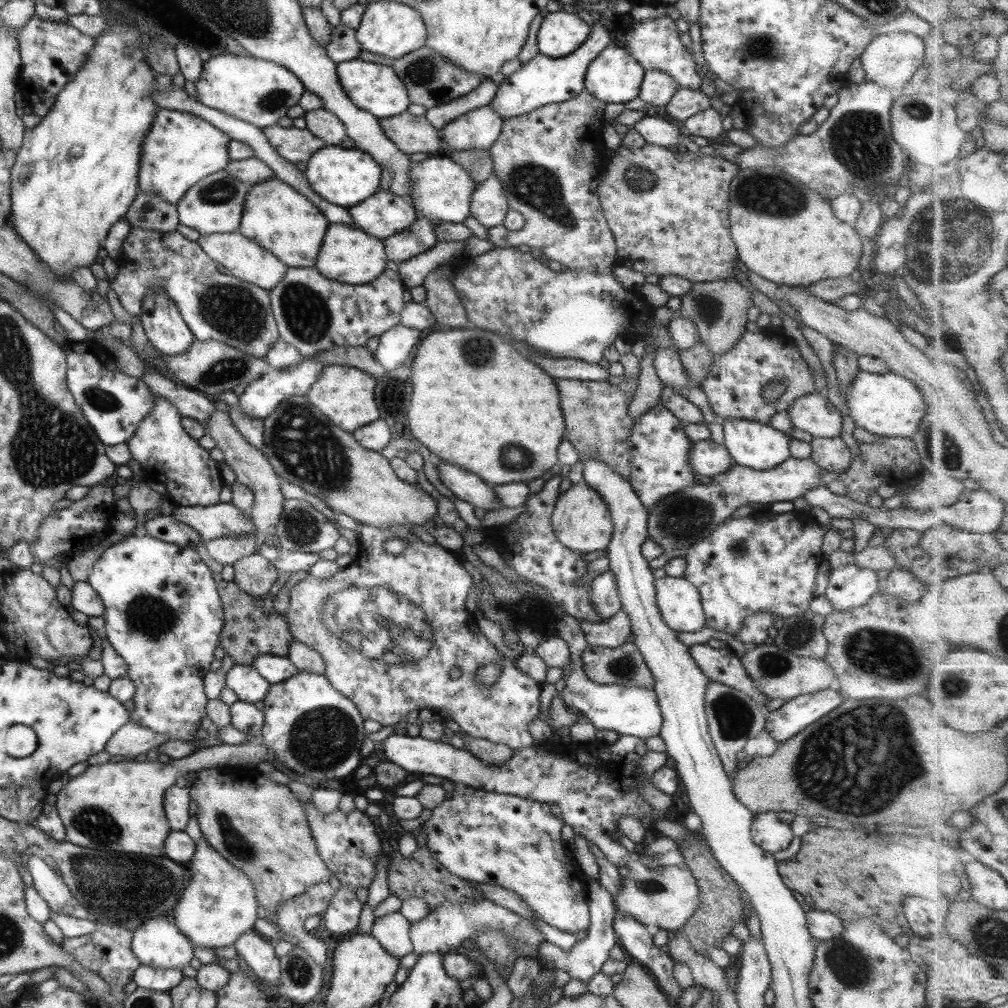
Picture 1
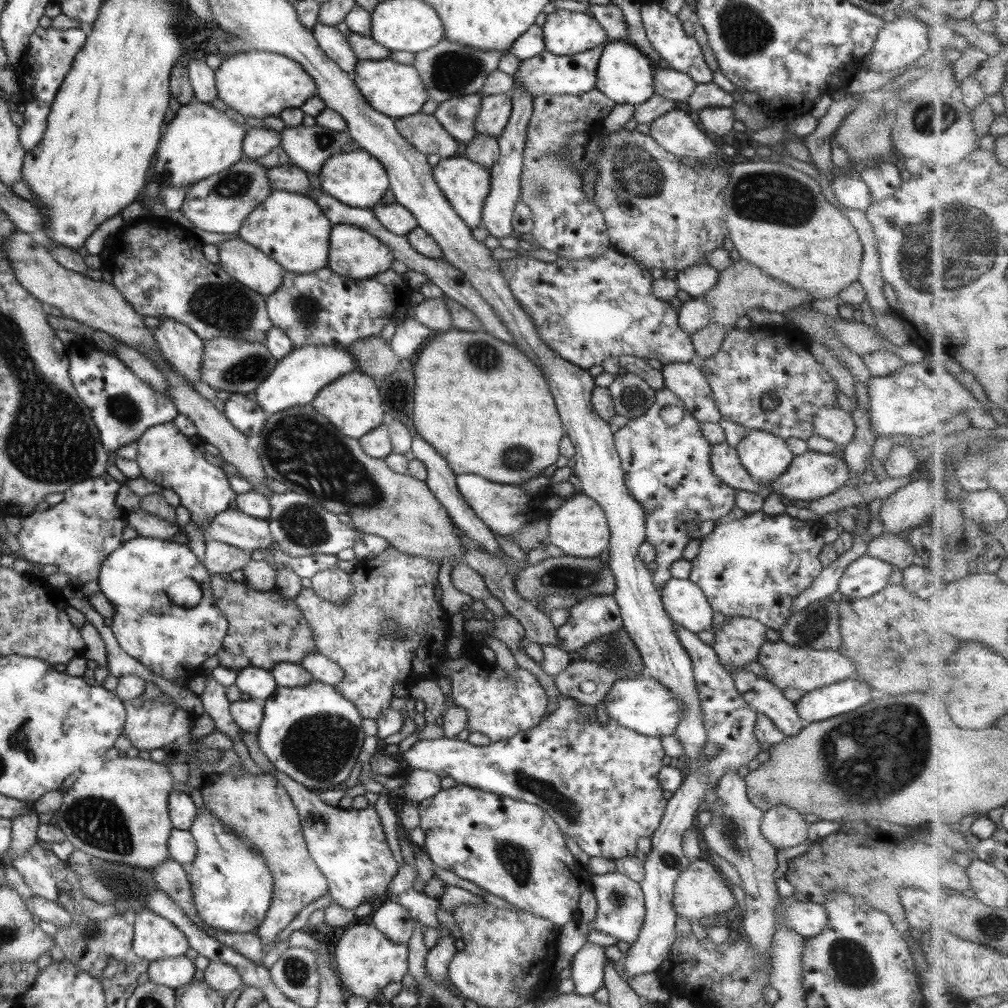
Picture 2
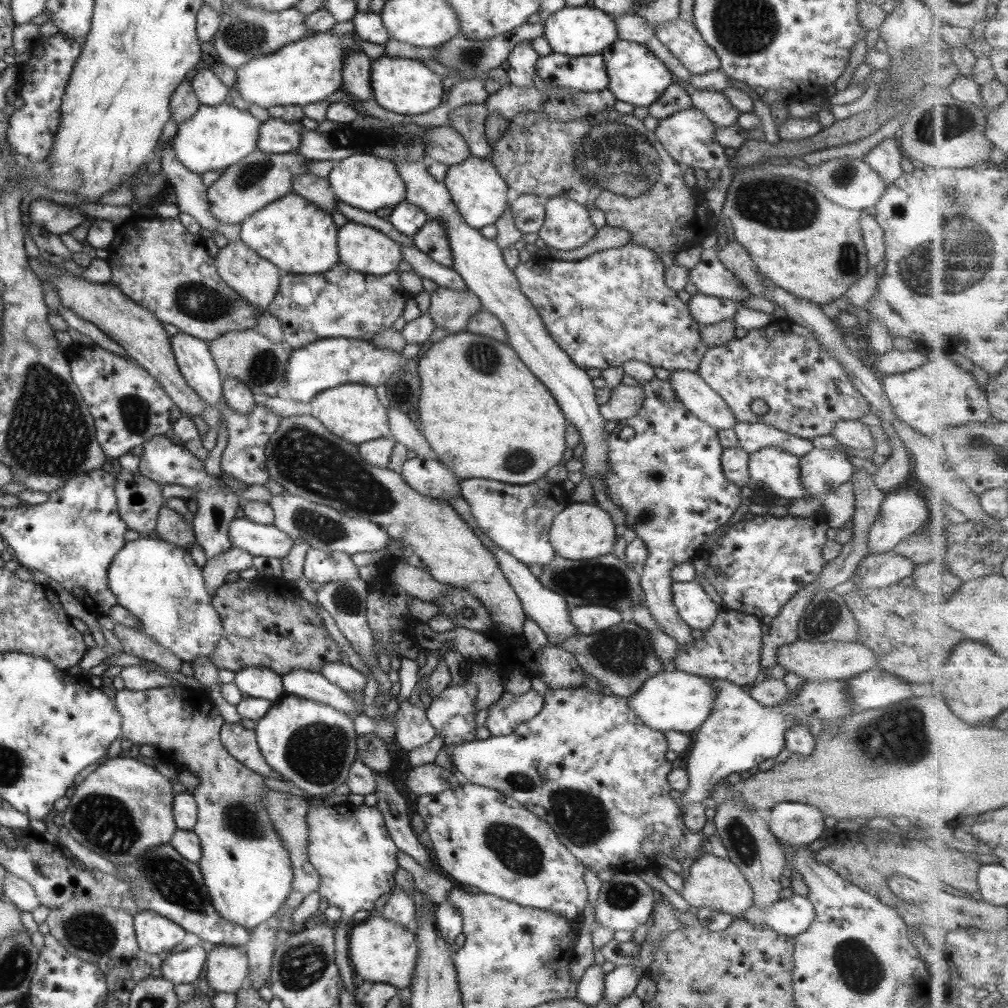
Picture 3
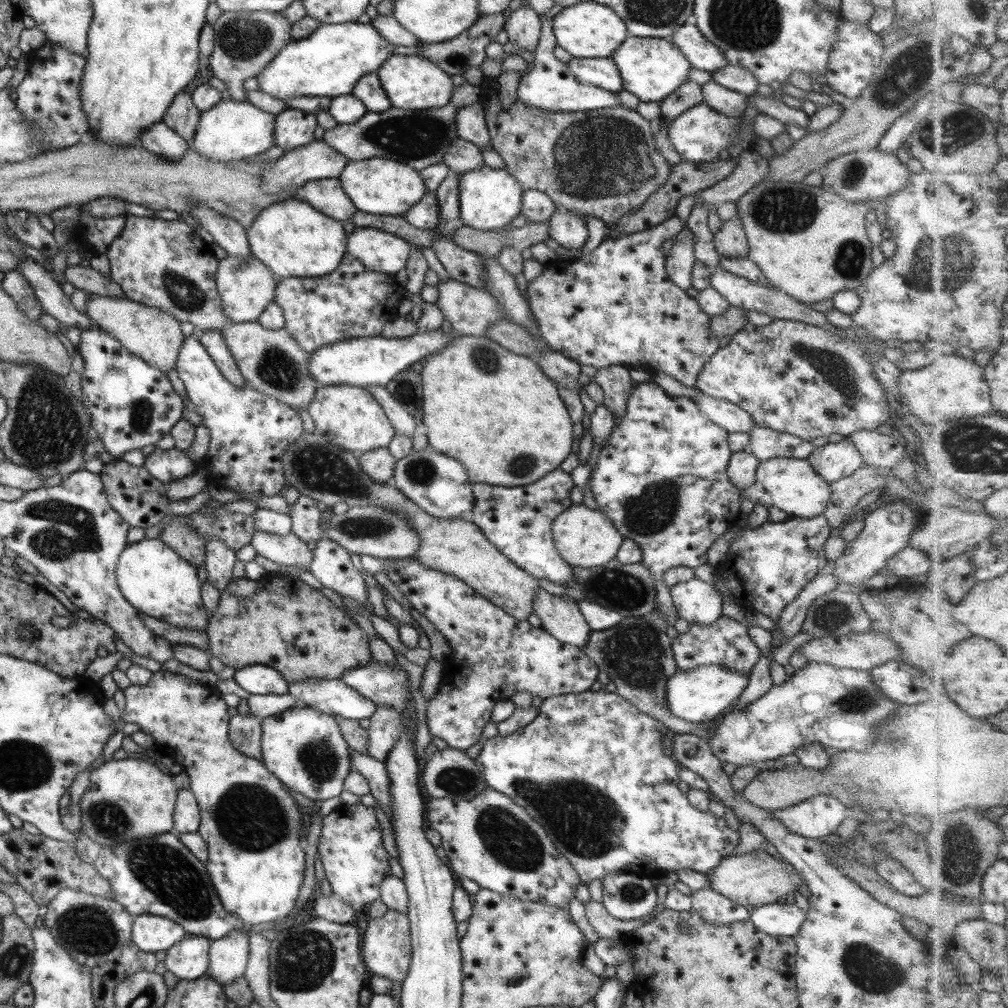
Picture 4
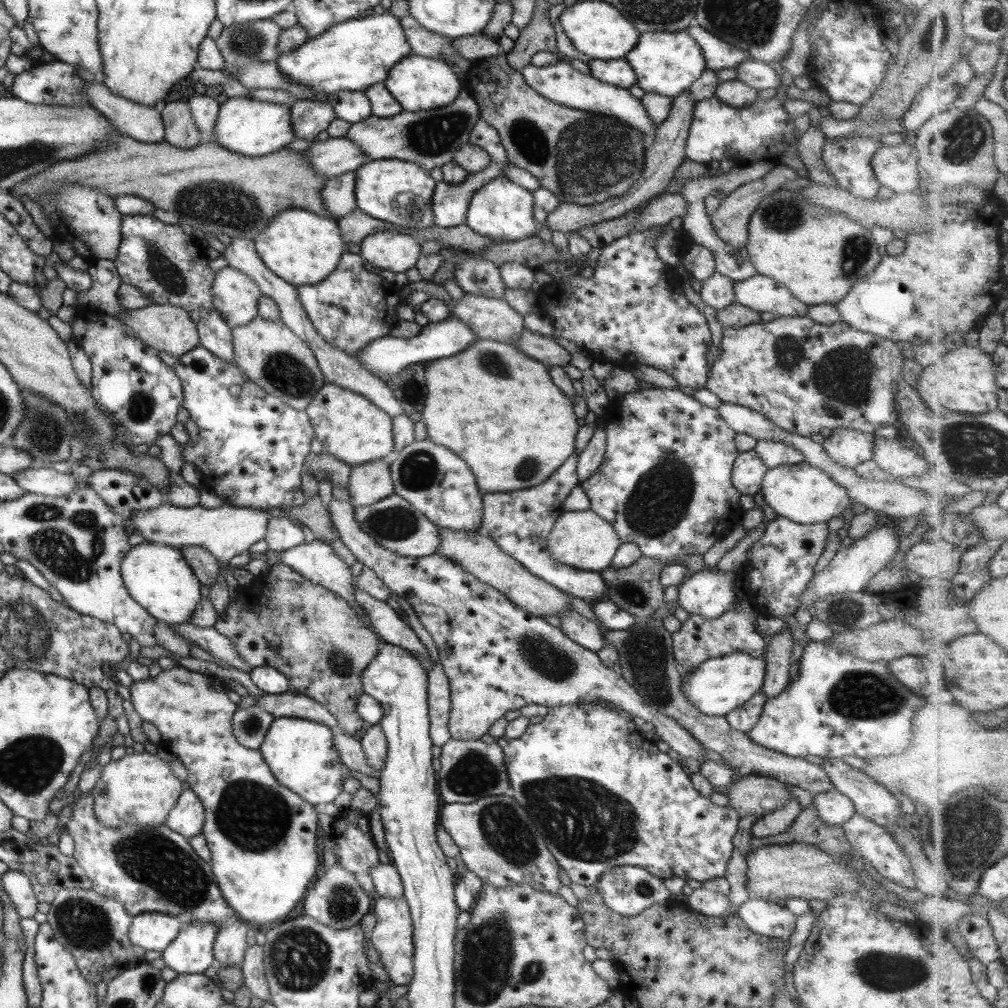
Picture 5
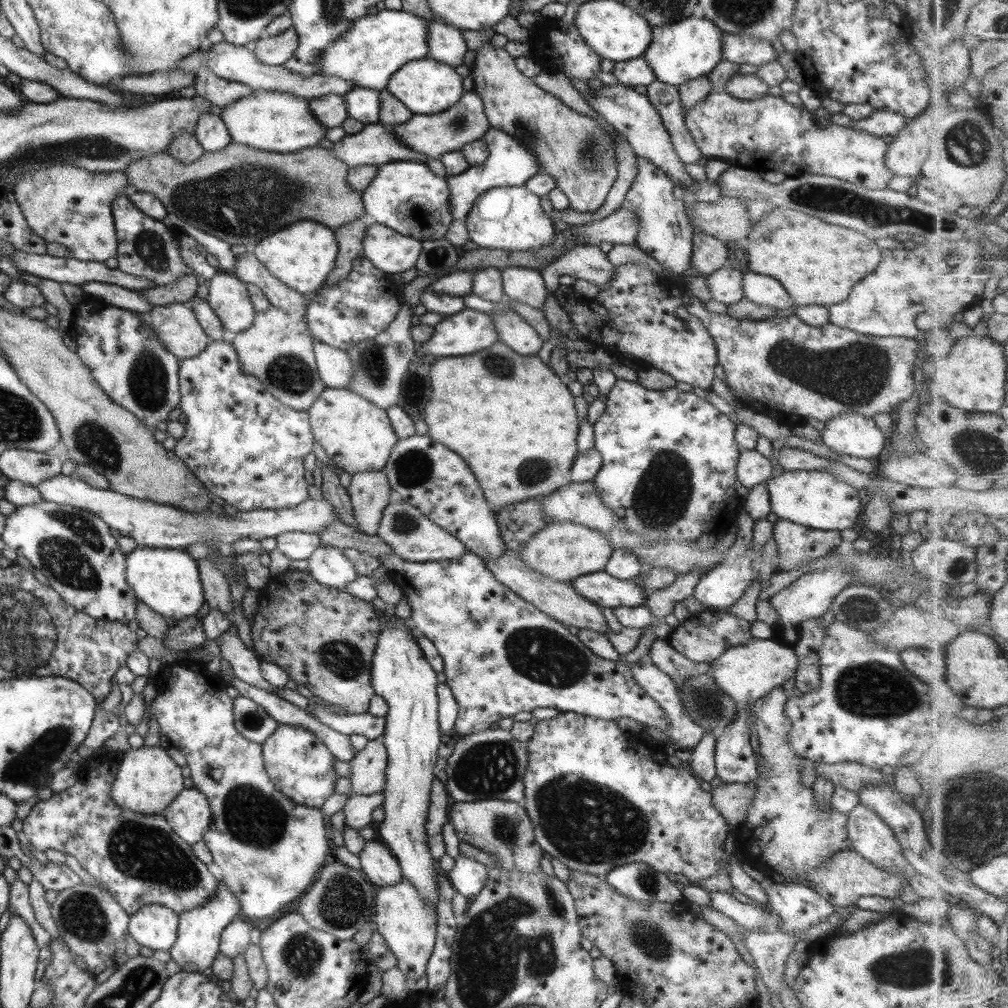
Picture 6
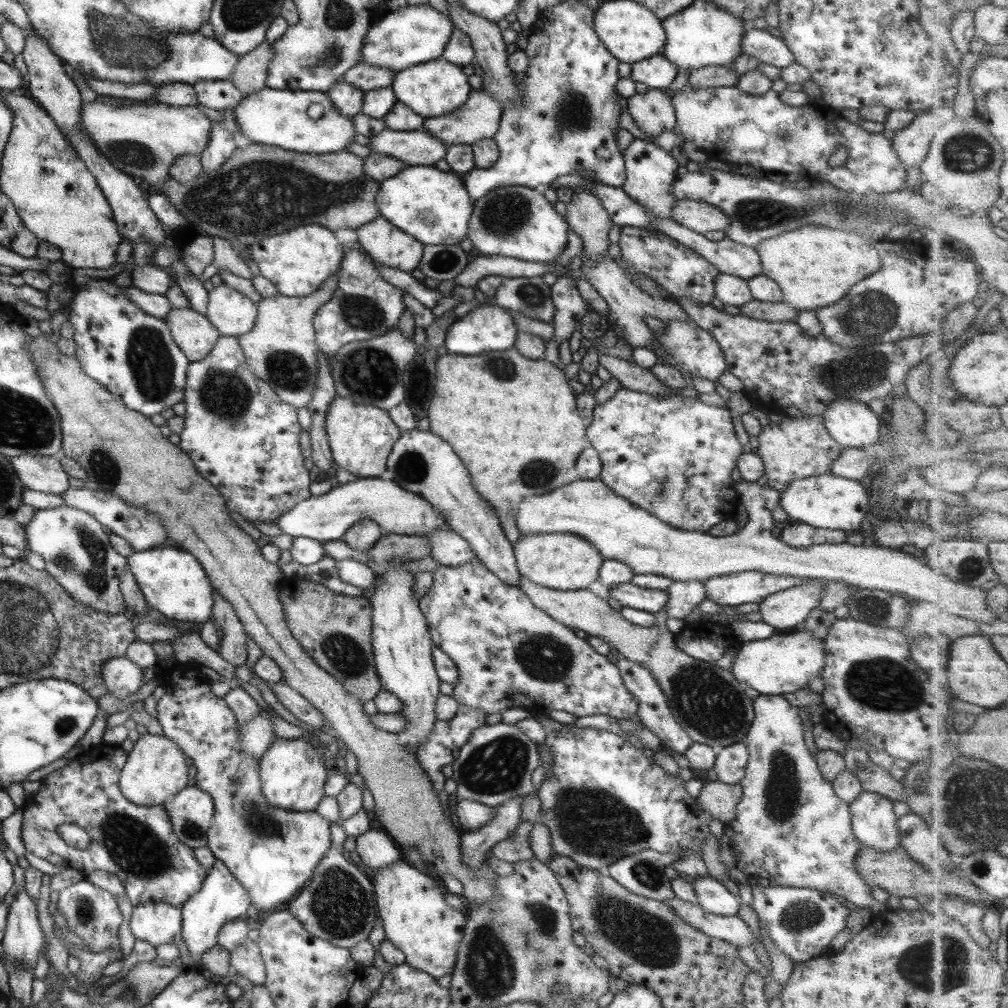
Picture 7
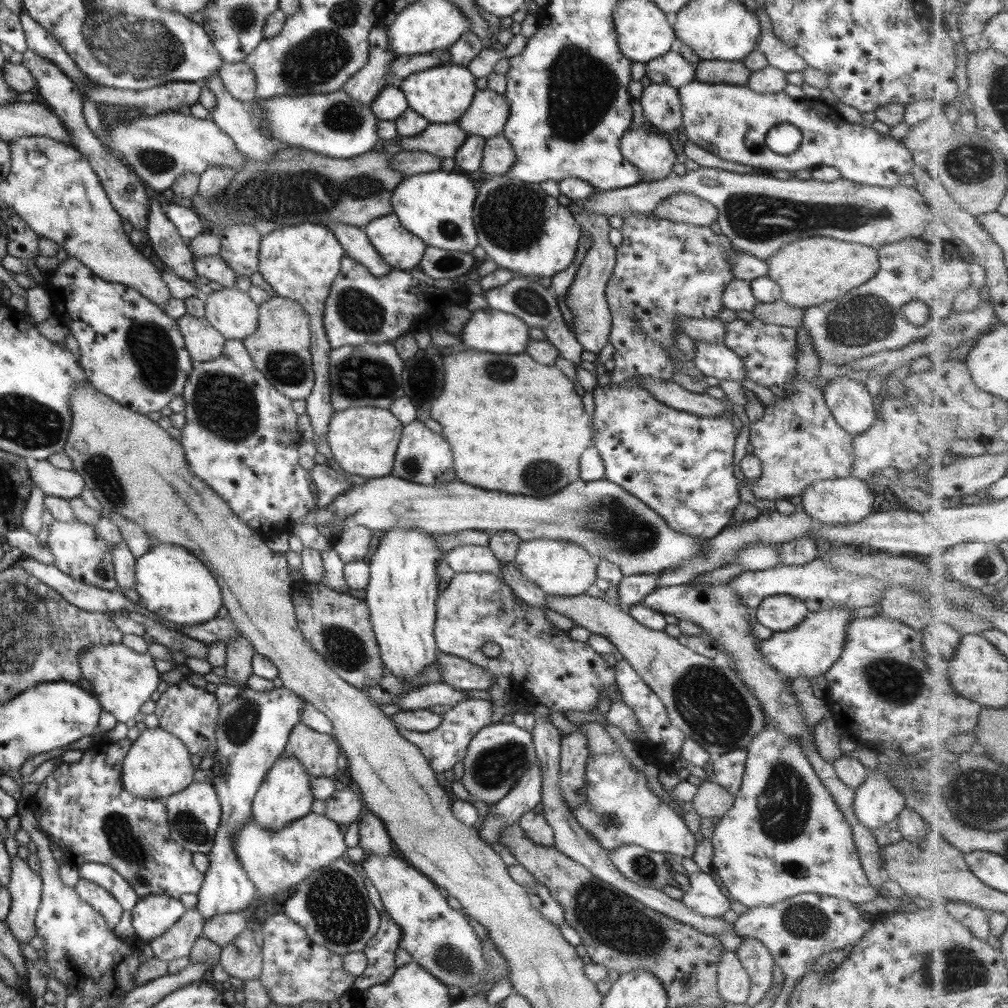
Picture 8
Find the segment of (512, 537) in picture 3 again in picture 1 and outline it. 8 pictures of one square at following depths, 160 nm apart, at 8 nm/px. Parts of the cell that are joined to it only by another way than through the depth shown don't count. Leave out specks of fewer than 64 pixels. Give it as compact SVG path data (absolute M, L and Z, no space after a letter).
M433 459L433 463L435 461L439 482L446 486L453 496L468 502L471 506L484 508L486 511L502 508L489 485L476 474L444 460Z

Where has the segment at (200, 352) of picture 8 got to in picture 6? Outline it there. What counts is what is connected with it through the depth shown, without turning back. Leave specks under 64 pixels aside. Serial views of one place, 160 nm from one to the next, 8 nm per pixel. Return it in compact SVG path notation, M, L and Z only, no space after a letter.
M186 304L155 306L146 316L147 324L159 343L178 361L199 354L210 342Z

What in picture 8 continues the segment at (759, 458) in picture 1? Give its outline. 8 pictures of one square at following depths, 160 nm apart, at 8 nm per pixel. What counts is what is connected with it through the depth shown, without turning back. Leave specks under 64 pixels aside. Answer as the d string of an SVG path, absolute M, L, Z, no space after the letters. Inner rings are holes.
M843 477L820 480L807 485L800 494L802 511L816 522L827 526L843 526L863 520L871 513L871 492L864 481L858 478ZM851 500L863 500L863 504L851 504Z

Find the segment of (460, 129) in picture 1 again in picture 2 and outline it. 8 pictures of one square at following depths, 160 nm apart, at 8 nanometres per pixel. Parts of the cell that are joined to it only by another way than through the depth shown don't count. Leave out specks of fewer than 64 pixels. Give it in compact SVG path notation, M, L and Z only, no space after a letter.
M510 93L482 97L480 107L472 127L477 135L495 136L503 132L510 114L512 100Z

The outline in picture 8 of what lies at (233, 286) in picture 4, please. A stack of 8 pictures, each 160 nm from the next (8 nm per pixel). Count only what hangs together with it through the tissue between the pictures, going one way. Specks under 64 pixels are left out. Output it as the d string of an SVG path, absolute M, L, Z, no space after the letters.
M222 289L205 296L204 320L223 336L225 340L250 338L258 324L258 306L255 305L246 292L233 289Z

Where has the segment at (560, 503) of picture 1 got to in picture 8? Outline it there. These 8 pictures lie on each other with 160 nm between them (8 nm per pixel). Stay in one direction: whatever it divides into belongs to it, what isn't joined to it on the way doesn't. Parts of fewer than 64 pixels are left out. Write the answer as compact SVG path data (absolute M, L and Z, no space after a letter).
M563 540L521 541L512 560L521 574L534 582L545 595L577 596L583 594L596 579L599 557L591 556L583 548Z

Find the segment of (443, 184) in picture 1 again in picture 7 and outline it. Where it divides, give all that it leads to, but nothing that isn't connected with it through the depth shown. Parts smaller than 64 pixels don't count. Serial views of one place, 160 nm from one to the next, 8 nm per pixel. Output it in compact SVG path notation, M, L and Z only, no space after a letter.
M513 185L494 188L472 203L466 238L472 248L485 256L549 264L564 247L568 228L564 219L553 210L553 205L544 200L540 189Z

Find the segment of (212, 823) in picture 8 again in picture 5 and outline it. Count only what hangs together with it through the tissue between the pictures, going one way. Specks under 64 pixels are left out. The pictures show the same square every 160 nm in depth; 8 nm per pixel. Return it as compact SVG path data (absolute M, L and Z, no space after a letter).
M190 789L183 790L175 807L169 811L164 825L173 832L189 838L201 832L204 822L204 809L199 799Z

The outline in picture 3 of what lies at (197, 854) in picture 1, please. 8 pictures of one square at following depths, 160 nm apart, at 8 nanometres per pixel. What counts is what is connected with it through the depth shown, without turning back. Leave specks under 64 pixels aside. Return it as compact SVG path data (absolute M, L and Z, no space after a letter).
M180 684L144 691L123 688L116 691L115 701L122 716L122 739L129 740L138 747L153 746L159 753L170 754L174 766L185 766L185 770L199 780L196 790L192 792L197 808L192 831L197 835L201 849L201 856L196 865L203 877L203 885L207 889L208 899L214 911L225 922L232 922L248 930L270 919L283 904L291 888L293 876L290 858L280 843L265 809L261 807L260 794L265 788L263 777L239 764L219 742L219 727L224 722L221 715L205 699L203 693L197 693L196 690Z

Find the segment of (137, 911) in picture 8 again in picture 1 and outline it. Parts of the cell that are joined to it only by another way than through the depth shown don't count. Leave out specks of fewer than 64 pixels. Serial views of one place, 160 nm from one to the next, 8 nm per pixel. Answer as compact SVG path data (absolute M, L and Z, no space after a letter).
M170 918L145 920L132 931L131 952L151 968L182 970L193 958L192 942L183 936Z

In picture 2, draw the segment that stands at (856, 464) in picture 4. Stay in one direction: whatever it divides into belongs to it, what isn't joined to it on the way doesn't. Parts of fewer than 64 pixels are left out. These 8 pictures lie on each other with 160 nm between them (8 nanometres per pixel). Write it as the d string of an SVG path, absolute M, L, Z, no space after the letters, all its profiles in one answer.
M808 450L799 456L793 455L791 462L784 471L772 480L770 490L778 496L790 500L814 501L827 496L843 486L849 477L847 465L841 458L835 458L833 454L816 453Z

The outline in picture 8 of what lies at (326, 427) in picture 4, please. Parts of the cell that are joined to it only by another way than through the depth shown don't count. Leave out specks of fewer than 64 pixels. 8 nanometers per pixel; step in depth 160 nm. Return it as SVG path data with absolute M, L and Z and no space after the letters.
M370 407L345 408L332 413L326 441L331 456L341 470L363 478L379 478L390 474L392 460L401 436L402 424L387 409Z

